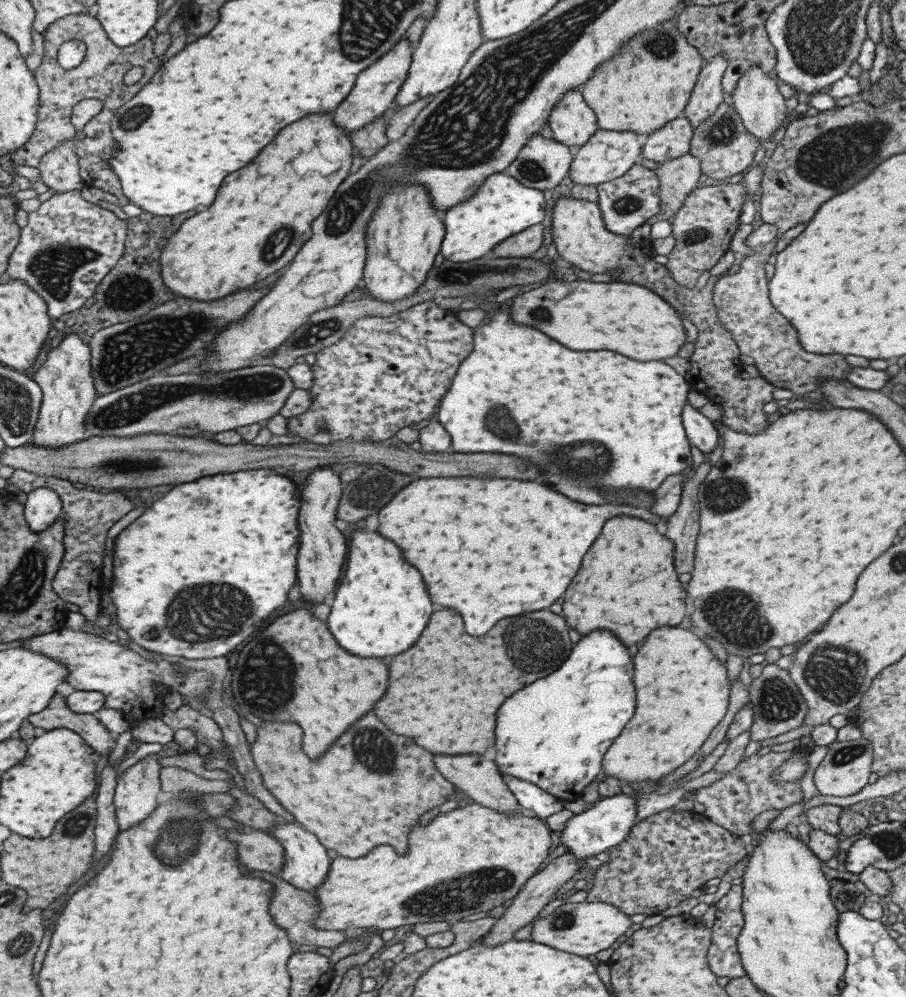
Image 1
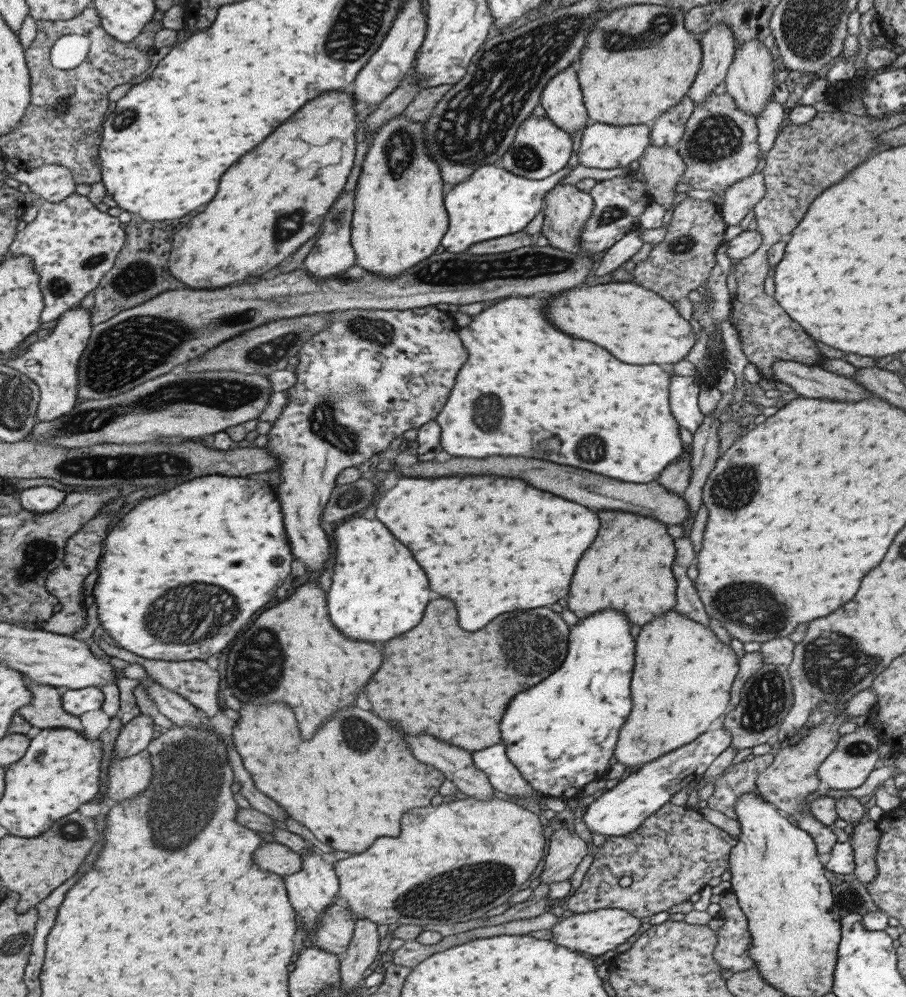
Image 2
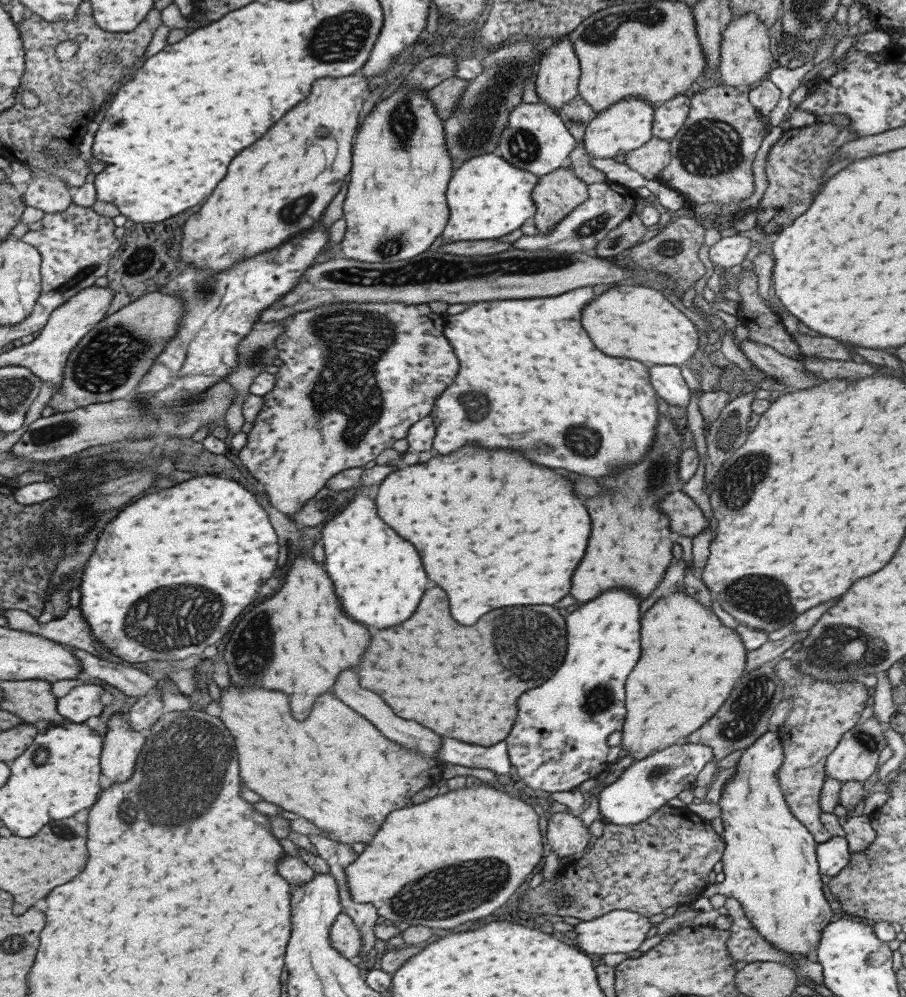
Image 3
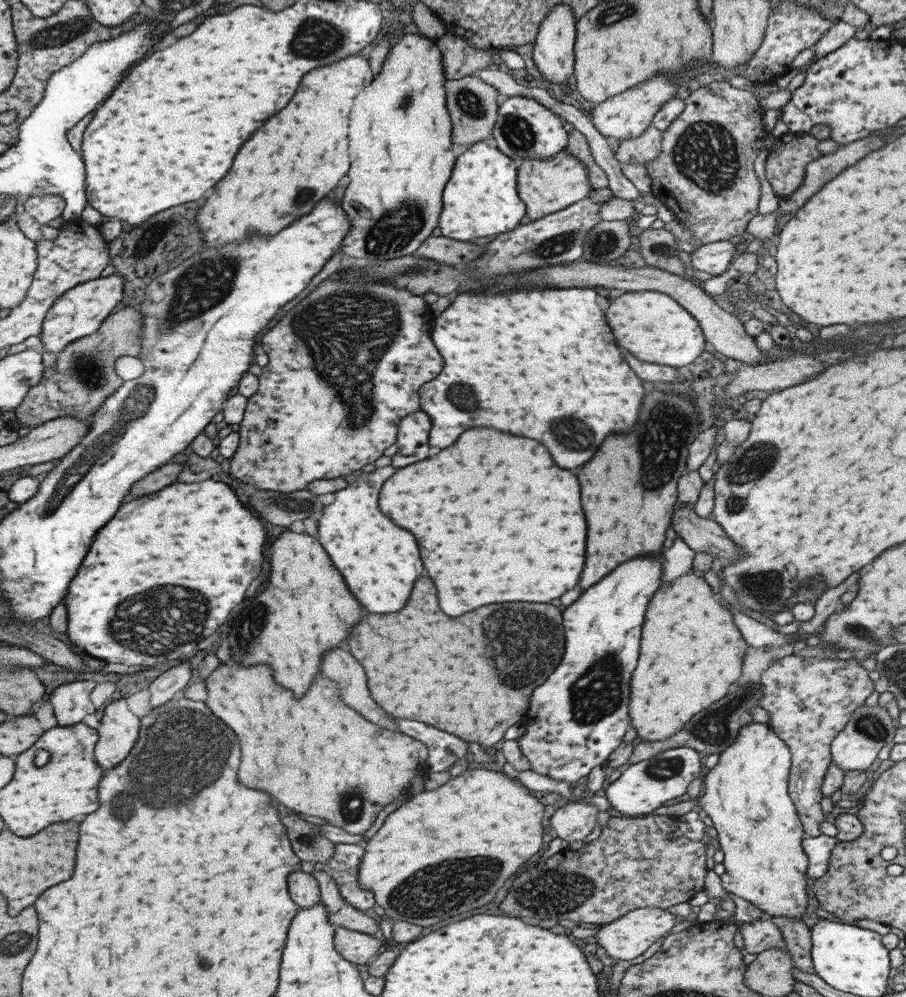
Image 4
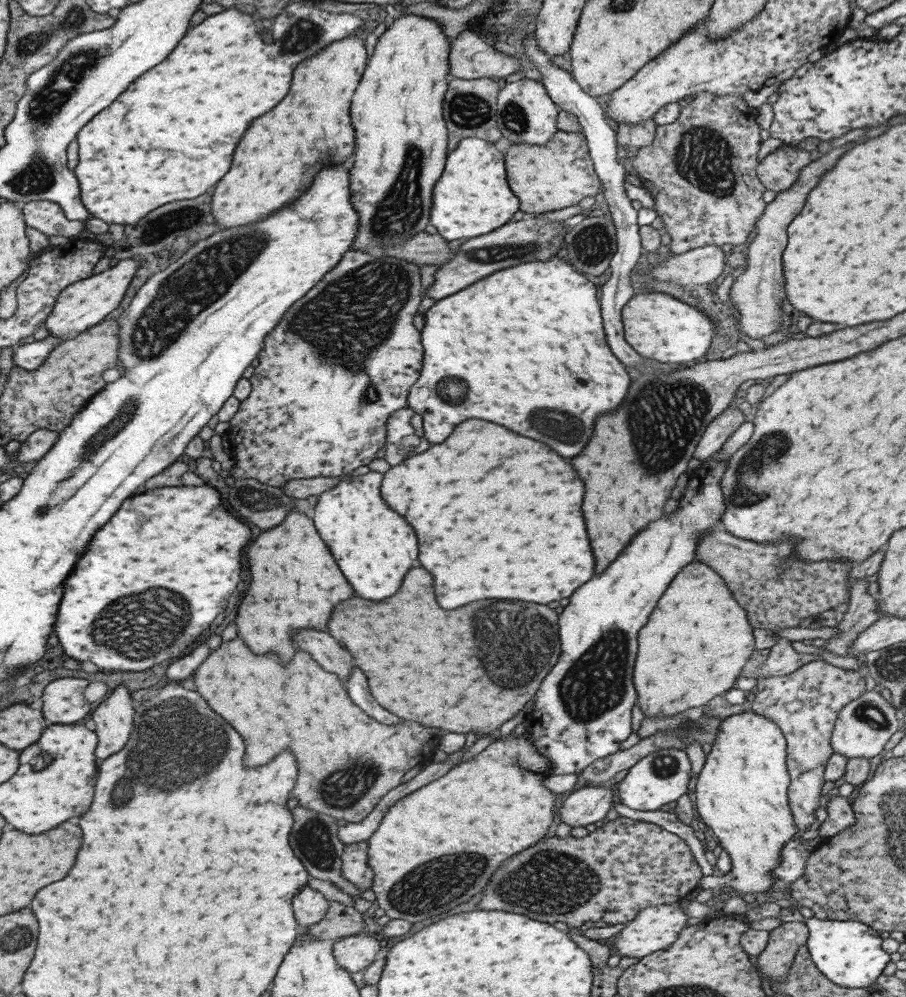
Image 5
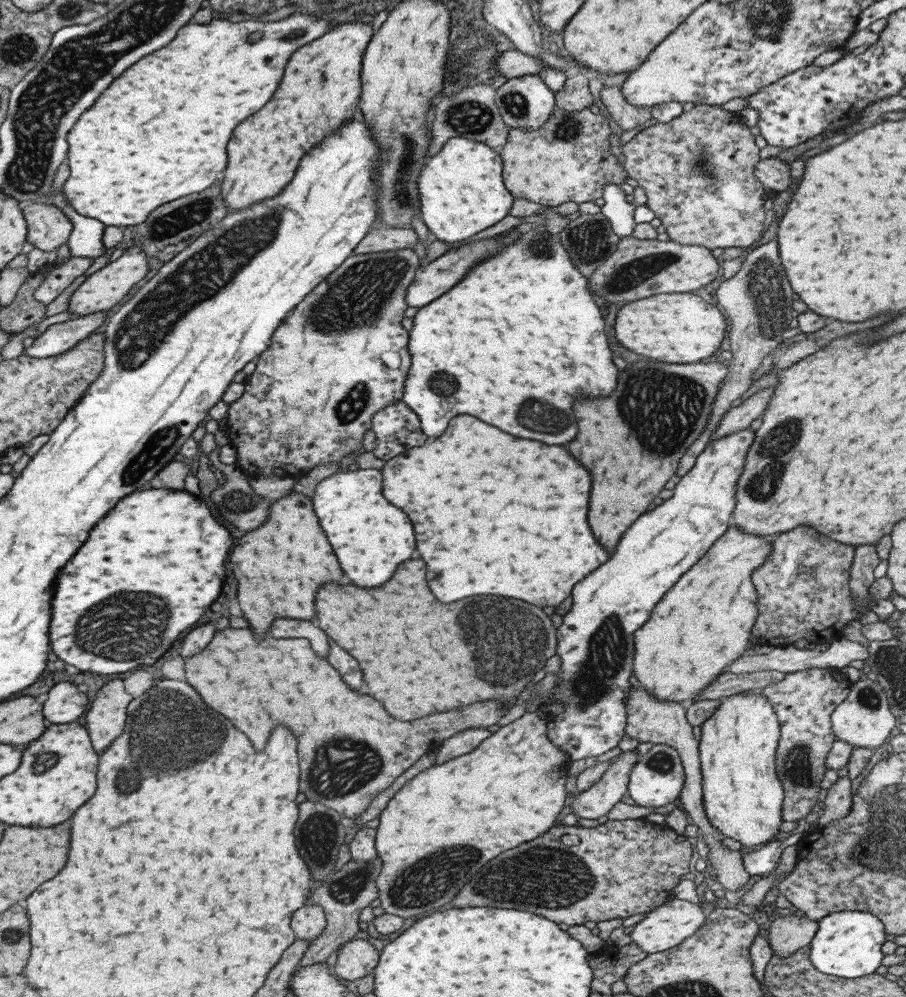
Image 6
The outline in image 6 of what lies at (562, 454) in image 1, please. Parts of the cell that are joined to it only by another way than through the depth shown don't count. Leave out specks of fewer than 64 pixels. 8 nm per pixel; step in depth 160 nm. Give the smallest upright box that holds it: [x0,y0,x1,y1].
[400,231,617,444]

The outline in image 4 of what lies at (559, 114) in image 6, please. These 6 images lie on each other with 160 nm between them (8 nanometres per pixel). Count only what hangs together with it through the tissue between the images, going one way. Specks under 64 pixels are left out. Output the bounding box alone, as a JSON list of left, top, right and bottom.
[516,149,592,221]

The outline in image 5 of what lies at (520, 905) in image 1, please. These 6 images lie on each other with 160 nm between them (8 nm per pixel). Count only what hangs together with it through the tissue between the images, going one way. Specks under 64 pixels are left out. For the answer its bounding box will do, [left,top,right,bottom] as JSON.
[559,782,615,828]

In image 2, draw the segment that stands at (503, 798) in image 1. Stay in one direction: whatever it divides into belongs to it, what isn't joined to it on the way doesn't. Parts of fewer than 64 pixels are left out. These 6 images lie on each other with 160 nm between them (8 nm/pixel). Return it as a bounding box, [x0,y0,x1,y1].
[403,734,493,800]

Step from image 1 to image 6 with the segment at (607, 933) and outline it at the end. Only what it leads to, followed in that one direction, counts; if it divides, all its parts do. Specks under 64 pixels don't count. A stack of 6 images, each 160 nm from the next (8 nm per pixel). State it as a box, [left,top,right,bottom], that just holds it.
[628,898,705,954]

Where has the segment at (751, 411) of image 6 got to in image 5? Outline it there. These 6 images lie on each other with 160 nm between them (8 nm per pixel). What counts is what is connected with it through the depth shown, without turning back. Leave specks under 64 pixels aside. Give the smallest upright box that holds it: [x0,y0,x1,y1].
[692,405,744,460]

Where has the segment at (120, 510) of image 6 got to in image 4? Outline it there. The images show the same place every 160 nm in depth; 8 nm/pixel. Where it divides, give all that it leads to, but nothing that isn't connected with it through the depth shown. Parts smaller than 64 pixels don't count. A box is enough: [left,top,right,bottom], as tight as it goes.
[65,480,265,666]

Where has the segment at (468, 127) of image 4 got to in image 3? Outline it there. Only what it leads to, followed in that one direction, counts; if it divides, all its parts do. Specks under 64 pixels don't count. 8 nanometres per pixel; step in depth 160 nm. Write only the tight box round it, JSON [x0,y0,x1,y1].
[426,76,468,120]

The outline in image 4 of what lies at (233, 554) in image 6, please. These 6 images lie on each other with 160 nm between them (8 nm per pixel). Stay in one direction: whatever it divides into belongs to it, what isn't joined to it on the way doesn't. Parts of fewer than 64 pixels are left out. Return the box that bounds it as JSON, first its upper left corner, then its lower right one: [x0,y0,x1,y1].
[227,531,361,696]

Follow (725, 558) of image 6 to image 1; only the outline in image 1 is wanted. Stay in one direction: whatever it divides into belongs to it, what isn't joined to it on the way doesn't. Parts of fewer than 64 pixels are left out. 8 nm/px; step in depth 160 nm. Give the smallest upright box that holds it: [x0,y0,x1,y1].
[601,626,730,786]

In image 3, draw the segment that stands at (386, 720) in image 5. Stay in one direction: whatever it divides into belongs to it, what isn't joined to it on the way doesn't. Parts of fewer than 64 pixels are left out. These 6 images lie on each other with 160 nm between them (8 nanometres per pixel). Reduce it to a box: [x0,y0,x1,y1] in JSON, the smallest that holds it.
[435,738,511,775]

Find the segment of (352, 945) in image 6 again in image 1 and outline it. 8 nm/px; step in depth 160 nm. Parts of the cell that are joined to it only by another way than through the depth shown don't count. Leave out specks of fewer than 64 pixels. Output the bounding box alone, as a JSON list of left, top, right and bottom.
[251,872,346,949]

